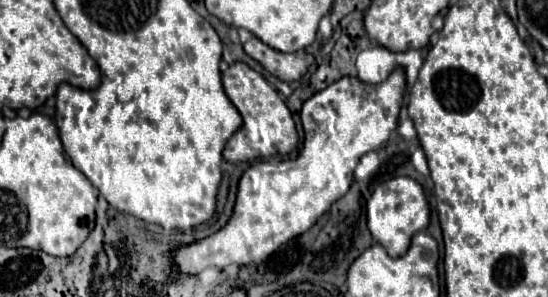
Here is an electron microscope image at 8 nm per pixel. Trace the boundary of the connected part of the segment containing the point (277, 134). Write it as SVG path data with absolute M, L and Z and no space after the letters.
M235 62L223 72L223 88L229 100L235 104L235 108L243 116L241 130L225 146L223 158L227 162L239 164L239 162L255 160L255 158L287 156L293 150L297 150L299 136L295 130L295 122L291 118L291 112L287 104L279 98L279 94L267 84L267 80L259 72L255 72L243 62Z

